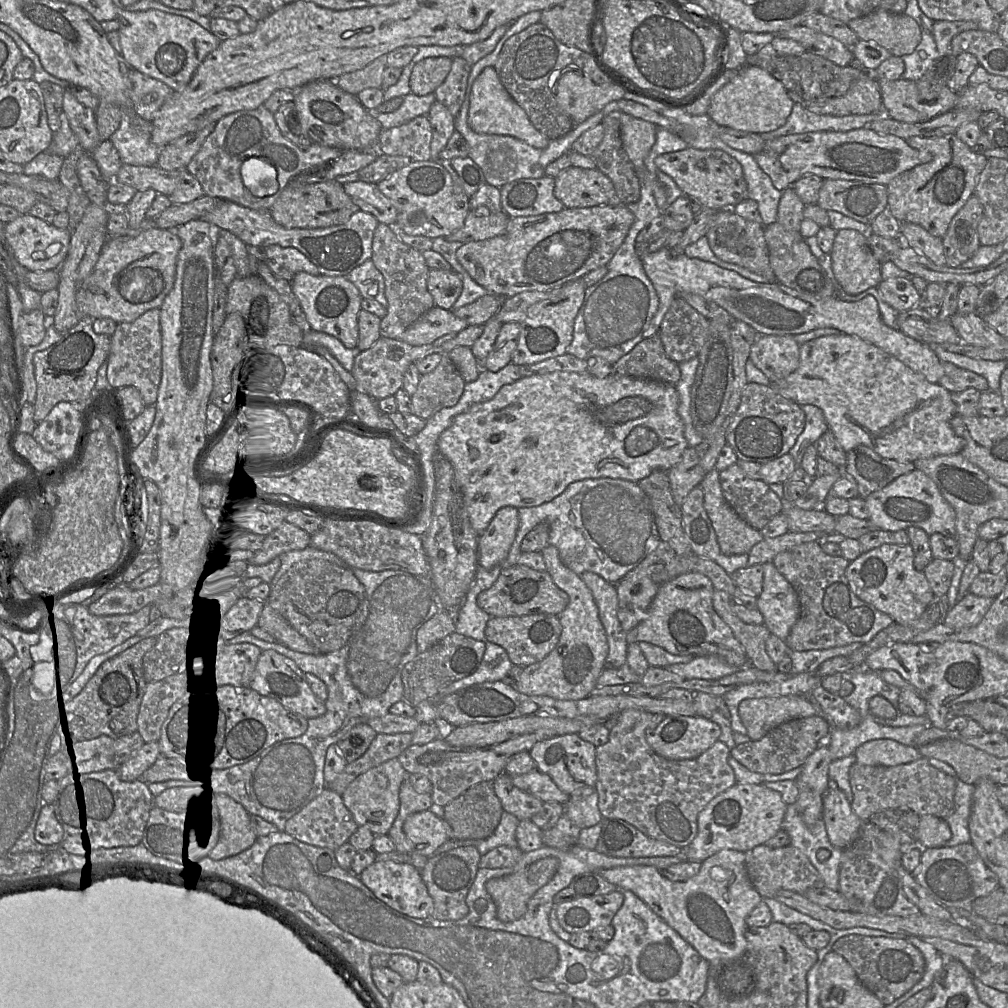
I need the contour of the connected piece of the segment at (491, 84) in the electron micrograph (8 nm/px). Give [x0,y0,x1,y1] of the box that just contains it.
[468,66,550,149]

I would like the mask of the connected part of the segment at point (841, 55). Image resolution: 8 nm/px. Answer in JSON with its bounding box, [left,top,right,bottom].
[775,26,854,67]

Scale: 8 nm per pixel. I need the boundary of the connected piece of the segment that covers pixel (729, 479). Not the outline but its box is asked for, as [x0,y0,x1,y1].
[719,463,786,531]

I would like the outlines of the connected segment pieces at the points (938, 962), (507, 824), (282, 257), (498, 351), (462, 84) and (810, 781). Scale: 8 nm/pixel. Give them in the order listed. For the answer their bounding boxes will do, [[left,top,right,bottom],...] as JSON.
[[894,936,946,1007],[435,811,520,856],[264,246,321,282],[481,322,521,372],[436,56,471,117],[800,746,831,795]]

